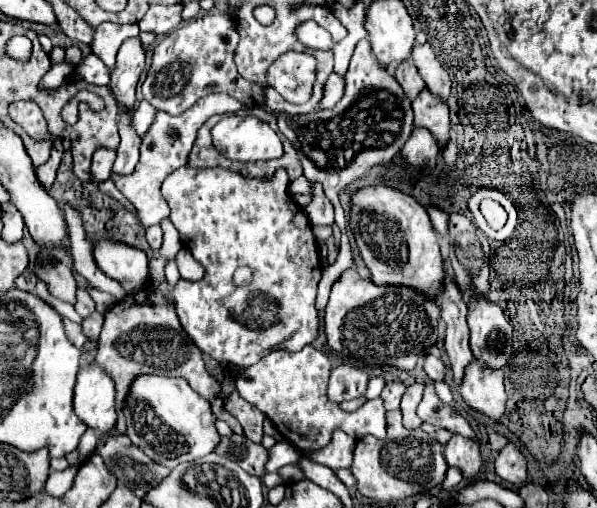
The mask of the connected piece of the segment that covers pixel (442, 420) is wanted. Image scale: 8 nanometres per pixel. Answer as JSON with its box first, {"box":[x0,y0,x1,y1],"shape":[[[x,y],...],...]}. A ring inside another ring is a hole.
{"box":[418,384,476,440],"shape":[[[428,384],[424,388],[424,398],[418,404],[418,416],[436,428],[444,428],[444,430],[450,430],[454,434],[462,434],[464,438],[476,440],[476,434],[470,428],[470,424],[466,422],[466,418],[460,416],[452,406],[444,406],[438,400],[438,396],[434,394],[432,384]]]}

